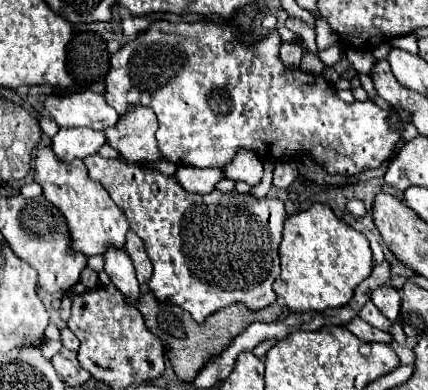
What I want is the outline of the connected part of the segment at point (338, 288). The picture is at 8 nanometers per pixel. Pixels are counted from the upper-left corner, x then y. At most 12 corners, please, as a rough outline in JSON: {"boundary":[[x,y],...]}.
{"boundary":[[319,202],[285,220],[273,290],[291,312],[345,306],[369,240]]}

